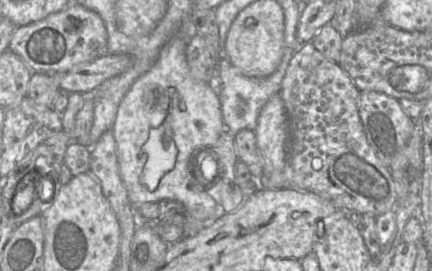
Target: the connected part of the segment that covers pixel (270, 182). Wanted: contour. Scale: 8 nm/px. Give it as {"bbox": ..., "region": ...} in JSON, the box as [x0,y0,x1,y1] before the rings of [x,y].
{"bbox":[258,42,398,216],"region":[[[311,42],[300,44],[289,62],[285,76],[282,80],[282,88],[280,91],[288,117],[289,130],[285,167],[283,172],[279,175],[262,175],[262,177],[258,180],[260,187],[268,189],[294,189],[301,192],[315,193],[331,201],[339,210],[355,210],[362,215],[371,213],[374,216],[380,216],[388,211],[394,210],[396,205],[398,205],[396,182],[390,173],[389,167],[384,165],[384,163],[376,155],[373,147],[368,142],[358,111],[358,98],[360,92],[361,91],[355,86],[352,79],[339,63],[335,63],[323,56],[315,49]]]}

